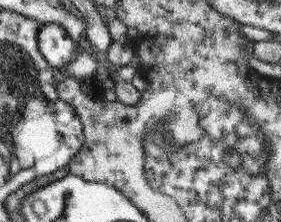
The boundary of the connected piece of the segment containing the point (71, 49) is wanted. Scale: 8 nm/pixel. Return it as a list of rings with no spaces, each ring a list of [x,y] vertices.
[[[45,23],[39,31],[39,48],[48,64],[58,71],[76,58],[78,43],[64,26]]]

